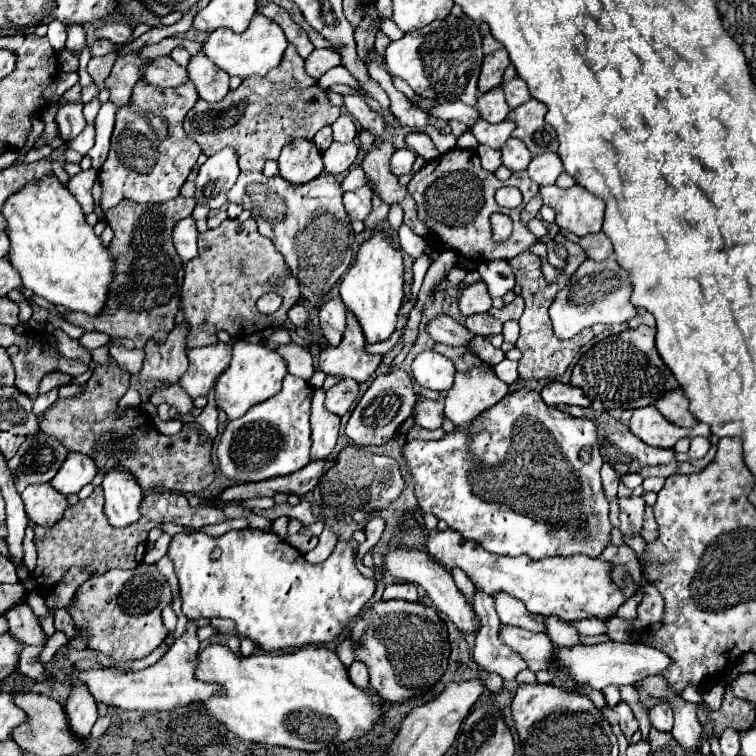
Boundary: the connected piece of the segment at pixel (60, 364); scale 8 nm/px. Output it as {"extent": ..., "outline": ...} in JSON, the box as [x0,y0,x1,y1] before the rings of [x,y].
{"extent":[12,333,88,397],"outline":[[[36,333],[30,335],[30,339],[28,339],[28,353],[20,351],[18,355],[12,357],[12,363],[16,369],[16,387],[20,391],[28,393],[30,397],[36,397],[38,383],[46,373],[62,371],[62,373],[76,377],[76,375],[82,375],[84,371],[88,371],[88,365],[84,365],[80,361],[66,359],[66,357],[58,357],[58,359],[46,357],[42,353],[42,339]]]}

